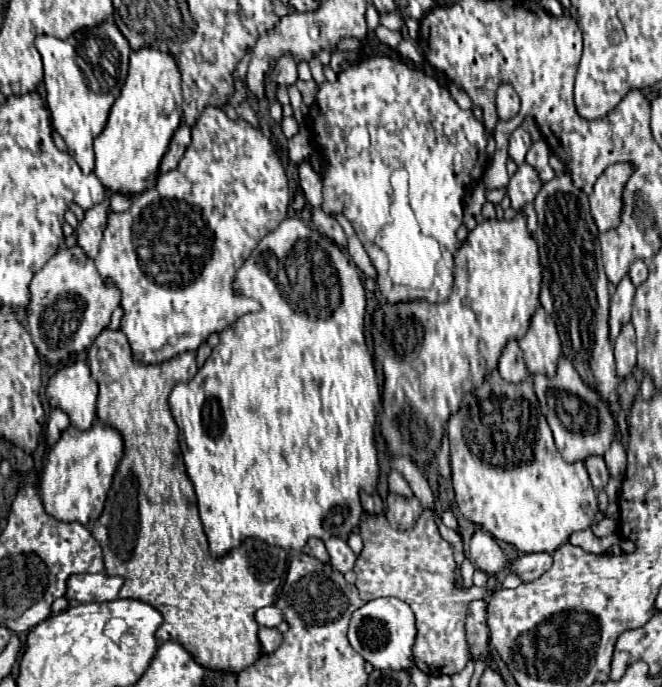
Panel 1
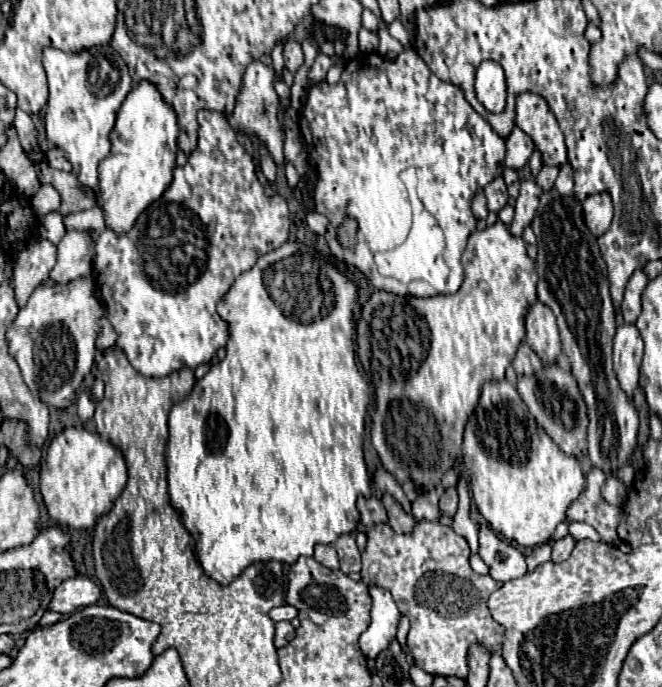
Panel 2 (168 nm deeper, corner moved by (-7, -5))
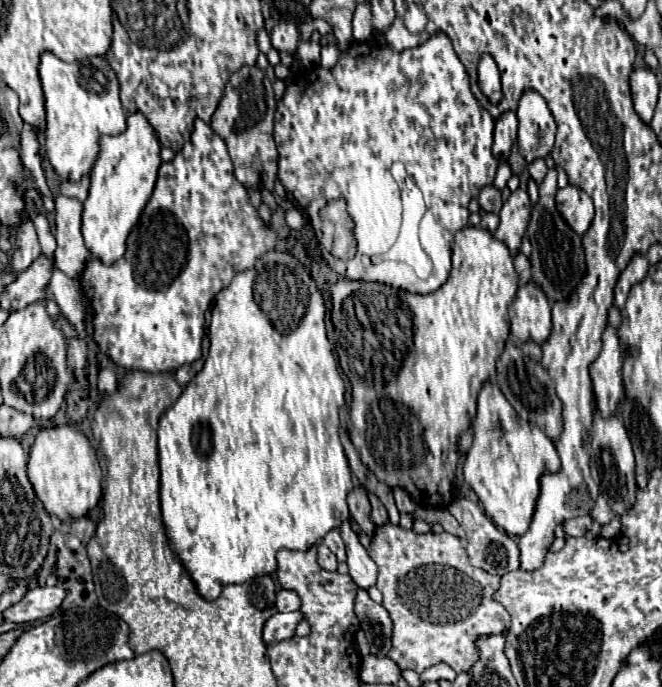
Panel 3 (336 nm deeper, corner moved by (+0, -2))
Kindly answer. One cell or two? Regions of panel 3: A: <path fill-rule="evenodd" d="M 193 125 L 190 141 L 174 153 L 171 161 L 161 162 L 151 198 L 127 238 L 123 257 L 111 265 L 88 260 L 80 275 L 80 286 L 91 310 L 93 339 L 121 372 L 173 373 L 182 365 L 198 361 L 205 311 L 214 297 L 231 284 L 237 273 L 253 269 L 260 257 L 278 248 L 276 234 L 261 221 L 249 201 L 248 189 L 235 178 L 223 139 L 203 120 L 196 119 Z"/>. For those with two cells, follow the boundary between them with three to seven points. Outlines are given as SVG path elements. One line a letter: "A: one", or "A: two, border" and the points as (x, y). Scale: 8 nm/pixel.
A: one

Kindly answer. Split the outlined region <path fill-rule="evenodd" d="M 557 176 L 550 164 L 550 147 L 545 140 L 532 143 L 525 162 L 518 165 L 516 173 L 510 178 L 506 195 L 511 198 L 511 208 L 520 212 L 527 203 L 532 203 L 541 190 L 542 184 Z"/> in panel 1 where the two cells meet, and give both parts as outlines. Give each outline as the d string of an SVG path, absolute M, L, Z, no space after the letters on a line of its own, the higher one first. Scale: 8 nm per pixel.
M544 139L532 143L529 152L526 154L525 162L535 168L539 179L542 179L542 184L557 176L550 164L550 147L547 146Z
M528 163L518 165L516 173L510 178L506 195L511 198L511 208L520 212L527 203L532 203L542 186L542 179L539 179L538 172Z

